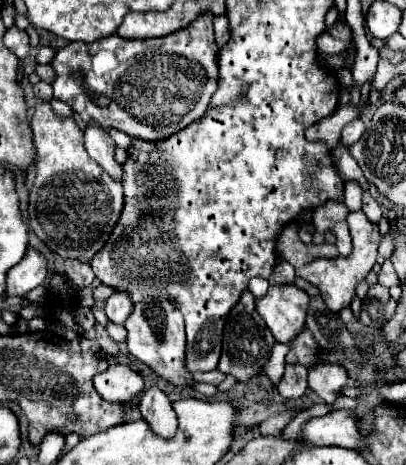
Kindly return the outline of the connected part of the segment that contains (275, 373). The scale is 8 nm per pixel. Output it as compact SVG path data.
M276 342L274 350L272 350L272 356L270 356L268 364L264 366L264 372L270 376L270 380L274 384L278 384L280 378L282 378L282 374L284 374L284 358L286 358L288 352L290 352L290 344Z

